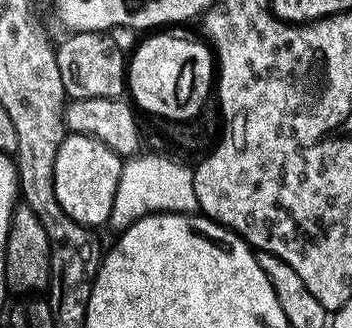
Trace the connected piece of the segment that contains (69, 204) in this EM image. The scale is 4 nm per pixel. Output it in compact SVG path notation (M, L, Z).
M64 136L53 166L53 186L57 190L61 210L82 224L106 225L111 219L113 198L117 194L117 182L121 178L123 165L124 161L116 152L92 136Z

